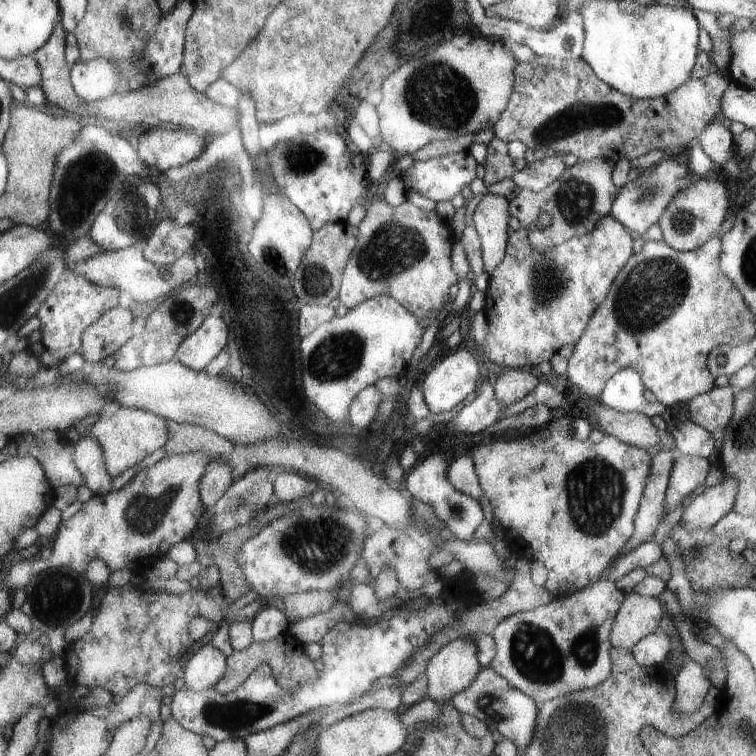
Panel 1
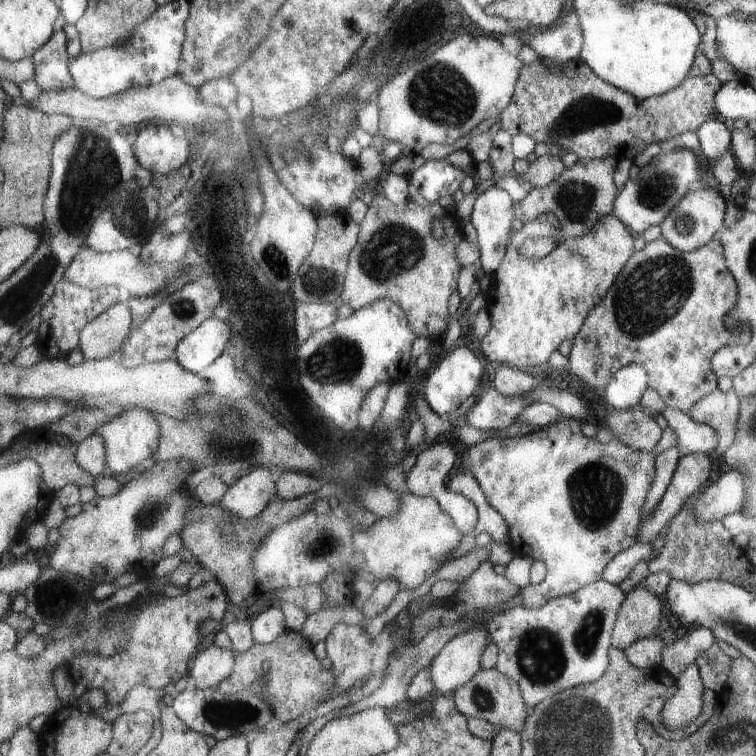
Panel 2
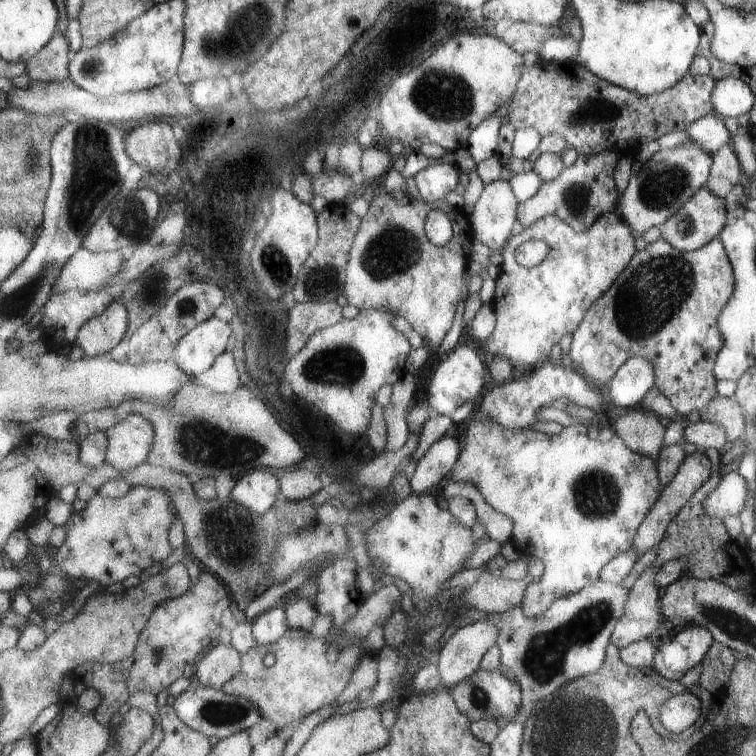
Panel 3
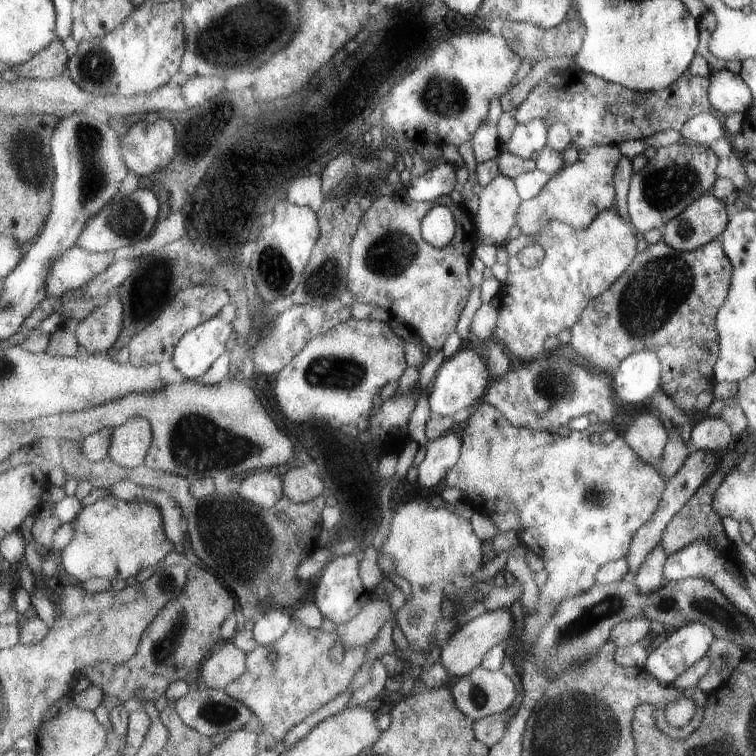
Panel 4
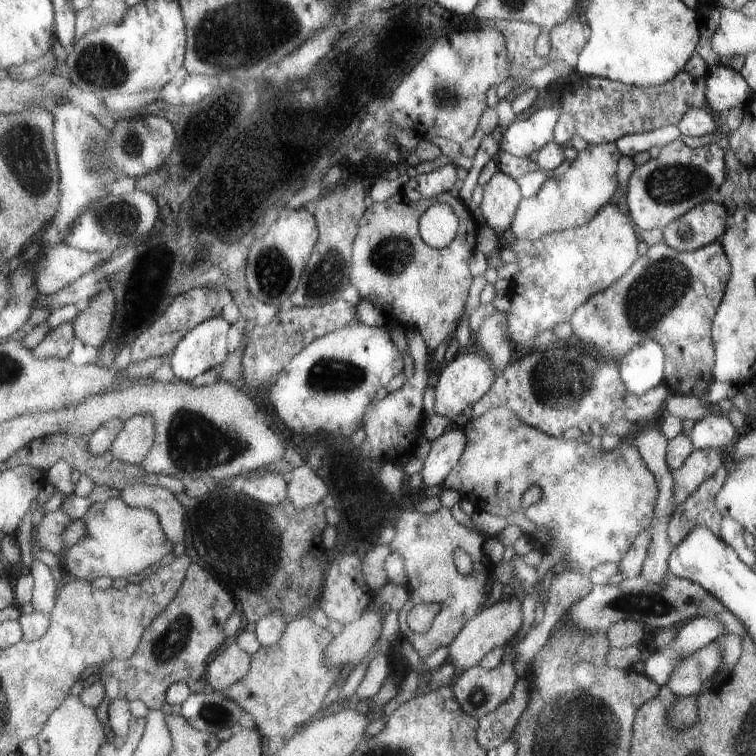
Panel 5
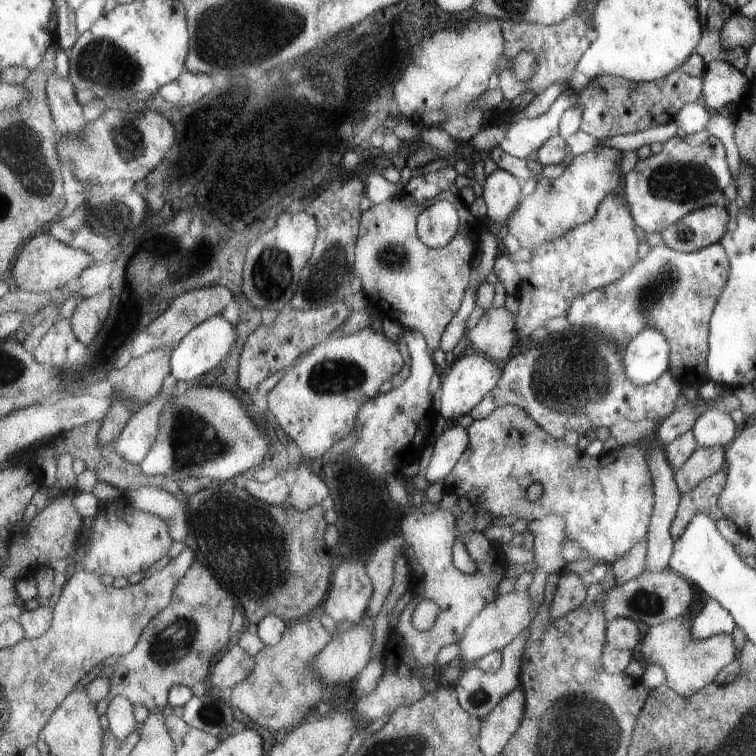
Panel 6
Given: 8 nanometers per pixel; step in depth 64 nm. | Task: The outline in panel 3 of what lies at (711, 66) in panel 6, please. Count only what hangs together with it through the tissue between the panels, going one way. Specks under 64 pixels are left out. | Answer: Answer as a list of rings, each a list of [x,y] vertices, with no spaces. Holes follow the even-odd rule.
[[[723,78],[711,92],[711,106],[721,120],[739,118],[753,110],[755,94],[743,78]]]

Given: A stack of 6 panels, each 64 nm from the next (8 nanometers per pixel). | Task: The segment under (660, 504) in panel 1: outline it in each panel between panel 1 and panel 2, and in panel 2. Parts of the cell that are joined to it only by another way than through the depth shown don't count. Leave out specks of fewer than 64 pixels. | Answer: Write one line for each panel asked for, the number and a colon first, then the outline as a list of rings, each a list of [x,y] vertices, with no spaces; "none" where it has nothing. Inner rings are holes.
2: [[[675,446],[663,450],[653,458],[653,480],[649,482],[649,490],[645,492],[645,506],[641,506],[641,526],[645,526],[647,520],[653,520],[653,514],[659,510],[659,504],[663,500],[663,494],[669,486],[679,458],[681,456]]]

